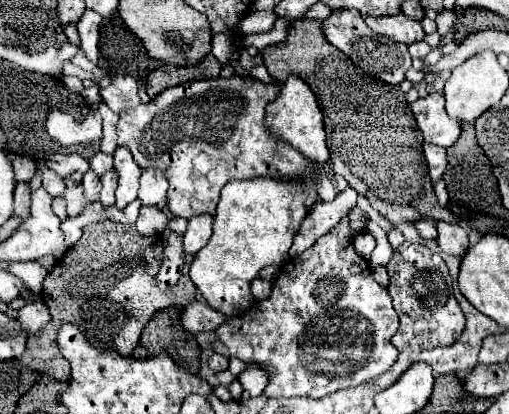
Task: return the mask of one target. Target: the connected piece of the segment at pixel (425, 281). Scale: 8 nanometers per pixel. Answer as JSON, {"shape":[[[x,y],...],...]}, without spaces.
{"shape":[[[409,244],[399,248],[385,268],[391,278],[389,294],[393,308],[399,316],[399,332],[393,336],[393,346],[399,352],[407,352],[453,344],[465,328],[465,316],[453,296],[453,278],[443,258],[425,244]]]}

